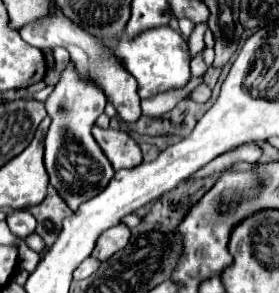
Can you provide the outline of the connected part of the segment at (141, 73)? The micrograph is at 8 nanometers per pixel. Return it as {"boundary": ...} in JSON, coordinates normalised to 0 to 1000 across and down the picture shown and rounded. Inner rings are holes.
{"boundary":[[[609,89],[530,96],[480,130],[437,123],[409,184],[430,205],[430,218],[459,239],[459,253],[473,253],[487,266],[502,334],[545,334],[609,300],[652,300],[681,273],[674,150]]]}

